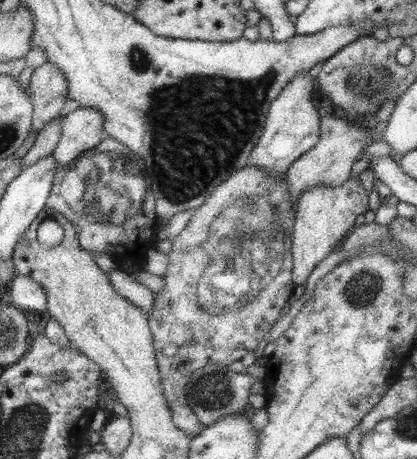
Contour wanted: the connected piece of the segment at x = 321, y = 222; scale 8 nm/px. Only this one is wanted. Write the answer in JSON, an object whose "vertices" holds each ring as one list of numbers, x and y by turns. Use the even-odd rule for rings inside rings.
{"vertices":[[349,178,341,186,311,186,299,194,295,202,295,220,291,235,292,271,294,286,306,282,311,270,323,260,353,227,359,214,369,210,368,191,359,180]]}

